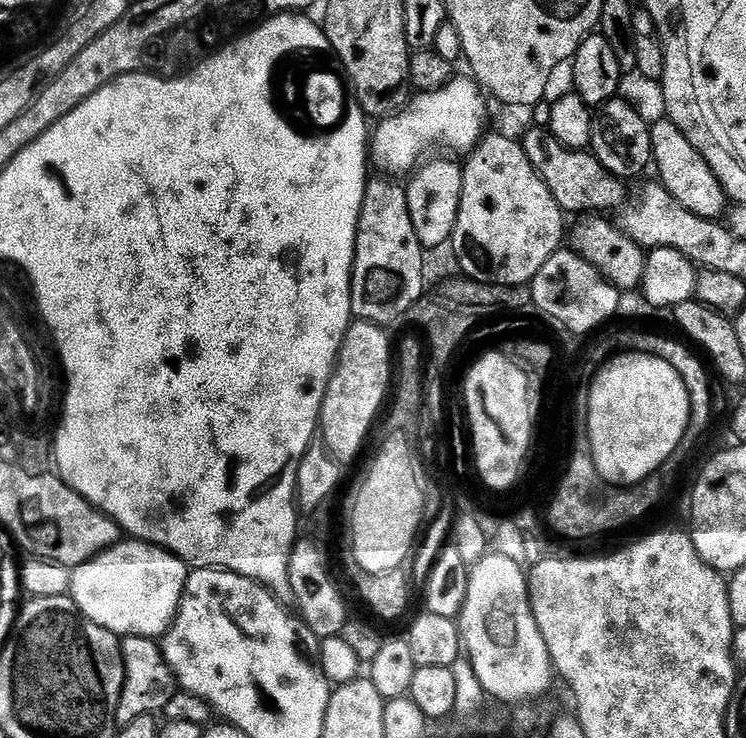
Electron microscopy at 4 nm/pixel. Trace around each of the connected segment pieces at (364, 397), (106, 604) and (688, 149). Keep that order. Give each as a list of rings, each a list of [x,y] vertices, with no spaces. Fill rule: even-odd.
[[[369,320],[349,324],[348,332],[340,343],[336,366],[328,380],[324,405],[320,407],[318,432],[328,455],[344,466],[363,450],[364,439],[384,404],[384,391],[390,388],[394,352],[388,349],[388,336],[384,332],[387,331],[381,325],[372,324]]]
[[[117,542],[93,560],[79,564],[71,569],[72,587],[70,595],[75,604],[80,607],[80,613],[86,619],[92,620],[118,638],[126,636],[146,636],[149,638],[163,637],[180,605],[184,593],[184,584],[188,580],[189,565],[185,564],[171,552],[143,542]]]
[[[667,118],[655,119],[650,129],[652,143],[652,164],[658,175],[659,183],[686,210],[707,220],[719,221],[729,211],[730,199],[723,186],[711,172],[710,166],[686,140],[678,126]],[[655,120],[658,120],[655,122]],[[721,215],[721,216],[720,216]]]

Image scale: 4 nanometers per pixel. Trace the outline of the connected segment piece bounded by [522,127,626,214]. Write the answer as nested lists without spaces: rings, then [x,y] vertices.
[[[543,127],[540,128],[532,128],[525,136],[522,136],[526,158],[530,160],[537,174],[544,179],[546,186],[550,190],[550,194],[554,194],[558,206],[564,209],[565,213],[572,214],[572,212],[580,212],[576,214],[592,214],[597,210],[604,210],[600,208],[613,208],[613,210],[616,210],[625,203],[625,181],[621,177],[612,175],[612,173],[602,167],[591,151],[573,150],[562,146],[562,142],[555,140]]]

